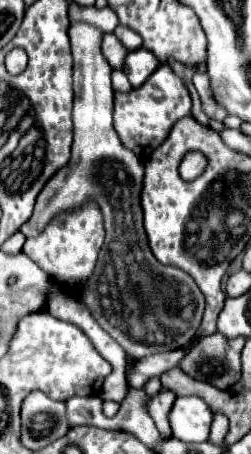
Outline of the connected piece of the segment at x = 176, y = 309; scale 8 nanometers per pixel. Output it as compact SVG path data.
M72 24L70 30L70 42L72 42L72 56L74 56L74 144L72 144L72 156L70 162L64 164L40 190L34 212L28 218L28 222L22 224L22 232L26 236L38 236L44 232L44 228L60 214L70 214L76 208L82 208L88 204L88 200L96 202L100 206L106 238L96 262L96 268L92 276L84 282L84 286L70 290L76 294L76 300L80 300L96 318L96 322L124 348L128 354L128 364L132 358L144 358L148 354L166 352L174 348L188 346L196 338L196 330L200 326L202 314L204 314L204 296L192 276L186 272L160 264L146 240L146 232L142 226L142 208L140 208L140 190L142 190L142 178L144 178L144 164L142 160L130 152L122 140L118 138L114 126L112 126L112 112L114 112L114 90L112 90L112 68L102 56L100 44L102 44L102 32L90 24Z

